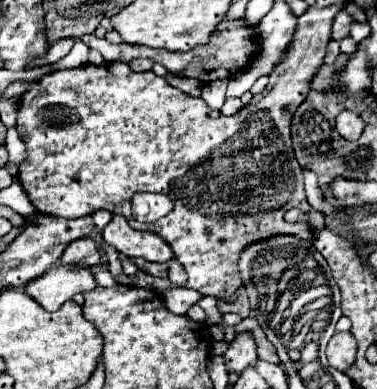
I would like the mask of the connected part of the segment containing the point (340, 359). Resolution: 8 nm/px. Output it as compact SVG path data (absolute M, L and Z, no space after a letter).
M335 333L327 345L327 361L337 371L347 371L357 353L357 343L351 333Z

